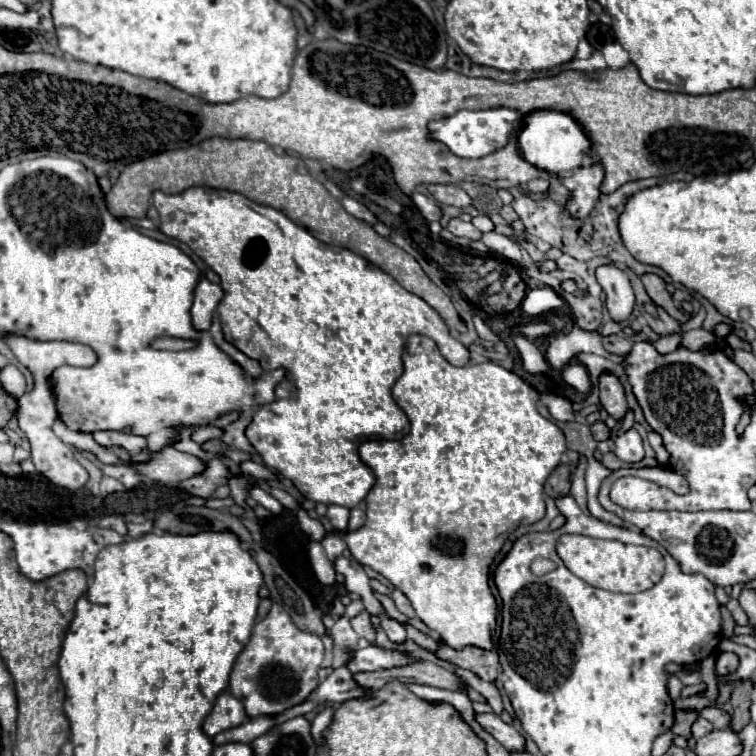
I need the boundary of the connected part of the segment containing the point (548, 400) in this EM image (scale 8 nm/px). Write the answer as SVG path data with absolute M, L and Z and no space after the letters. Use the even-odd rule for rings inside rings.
M542 394L540 400L548 406L548 410L550 410L554 420L560 420L560 422L572 422L574 420L572 404L566 398L554 396L554 394Z

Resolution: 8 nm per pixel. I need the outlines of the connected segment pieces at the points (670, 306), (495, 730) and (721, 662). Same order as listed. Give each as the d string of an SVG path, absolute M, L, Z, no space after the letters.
M644 274L644 276L642 276L642 284L644 284L648 296L654 300L654 304L658 304L660 308L664 308L664 310L666 310L674 320L678 320L680 324L686 322L686 316L684 316L684 314L678 310L678 306L674 304L674 300L672 300L672 296L668 294L668 290L666 290L662 278L658 278L656 274Z
M478 714L478 722L510 752L524 752L526 740L524 736L510 724L502 722L496 714Z
M720 652L720 656L716 658L716 674L718 676L730 674L738 668L738 664L740 664L740 658L734 652Z

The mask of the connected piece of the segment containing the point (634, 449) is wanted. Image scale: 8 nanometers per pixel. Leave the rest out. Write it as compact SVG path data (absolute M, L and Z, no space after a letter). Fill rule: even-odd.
M634 428L620 434L616 438L616 450L614 452L624 462L640 462L644 458L644 448L642 448L640 434Z

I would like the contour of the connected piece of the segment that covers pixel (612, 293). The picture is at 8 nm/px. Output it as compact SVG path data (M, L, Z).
M600 266L596 270L596 278L606 292L606 308L612 320L626 320L634 310L634 292L628 282L628 276L616 266Z

